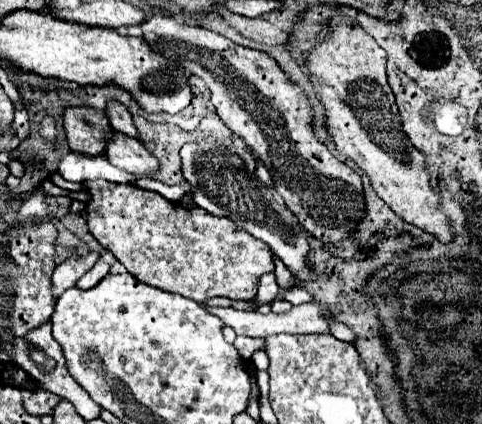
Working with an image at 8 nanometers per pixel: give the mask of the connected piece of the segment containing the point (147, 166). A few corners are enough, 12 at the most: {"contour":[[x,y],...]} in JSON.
{"contour":[[112,129],[102,157],[118,169],[144,175],[158,161],[130,135]]}

